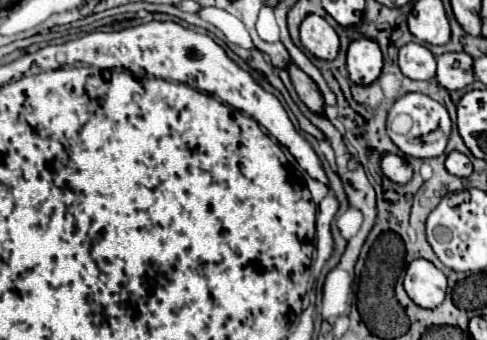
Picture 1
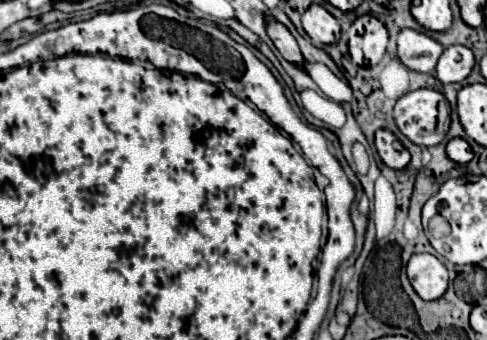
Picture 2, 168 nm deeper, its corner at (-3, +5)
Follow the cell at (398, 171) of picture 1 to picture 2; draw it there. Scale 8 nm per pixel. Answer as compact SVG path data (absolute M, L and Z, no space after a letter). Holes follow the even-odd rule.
M377 130L375 132L375 146L377 146L377 152L379 152L381 160L389 168L403 170L409 164L409 152L405 148L399 148L403 144L389 130Z

